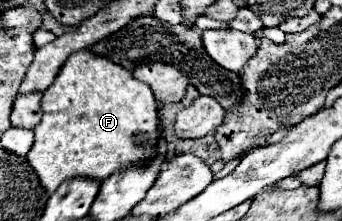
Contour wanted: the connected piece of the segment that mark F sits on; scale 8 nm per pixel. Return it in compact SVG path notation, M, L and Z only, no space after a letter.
M90 51L72 53L56 75L54 83L44 91L42 97L42 121L34 129L36 139L32 149L28 151L28 163L36 171L42 187L52 195L60 183L86 177L96 179L98 183L106 181L114 171L124 169L128 165L144 165L150 163L156 155L160 141L160 117L158 103L148 85L136 81L128 69L114 65L108 59L102 59Z

